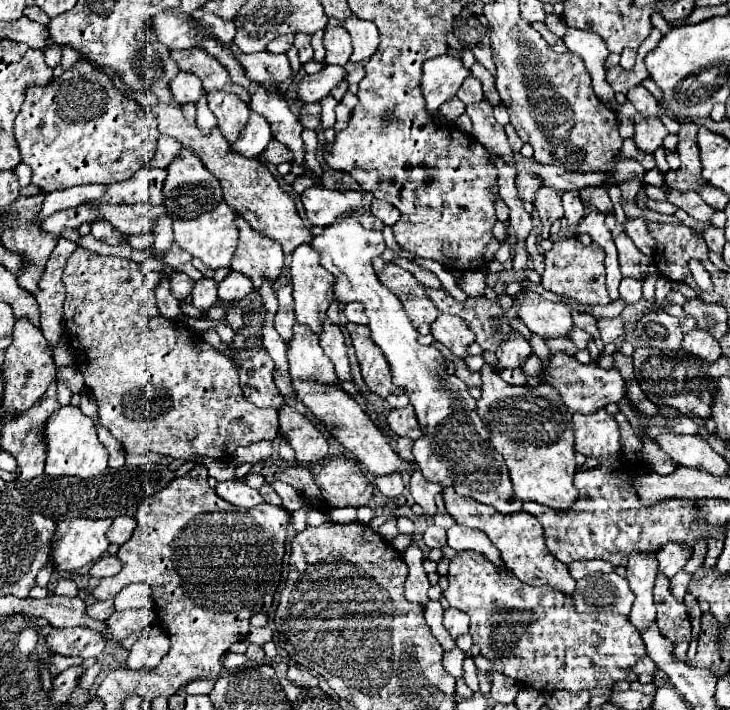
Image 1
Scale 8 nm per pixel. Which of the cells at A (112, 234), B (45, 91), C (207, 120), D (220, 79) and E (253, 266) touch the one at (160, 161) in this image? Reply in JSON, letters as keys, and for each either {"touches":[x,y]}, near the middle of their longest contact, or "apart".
{"A":"apart","B":{"touches":[155,150]},"C":"apart","D":"apart","E":"apart"}

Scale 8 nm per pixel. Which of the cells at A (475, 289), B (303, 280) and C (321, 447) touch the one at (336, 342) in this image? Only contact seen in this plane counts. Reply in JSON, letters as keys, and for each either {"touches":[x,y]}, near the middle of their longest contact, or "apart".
{"A":"apart","B":{"touches":[323,328]},"C":"apart"}

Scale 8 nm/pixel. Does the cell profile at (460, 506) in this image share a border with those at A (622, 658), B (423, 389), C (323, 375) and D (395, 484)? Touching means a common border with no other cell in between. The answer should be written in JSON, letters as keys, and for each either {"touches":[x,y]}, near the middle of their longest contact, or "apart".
{"A":{"touches":[519,578]},"B":{"touches":[480,501]},"C":"apart","D":"apart"}

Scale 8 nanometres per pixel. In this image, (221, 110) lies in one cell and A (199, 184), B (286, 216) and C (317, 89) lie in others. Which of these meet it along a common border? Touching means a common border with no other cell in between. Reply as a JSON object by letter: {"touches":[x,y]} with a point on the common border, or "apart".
{"A":"apart","B":{"touches":[222,135]},"C":"apart"}

